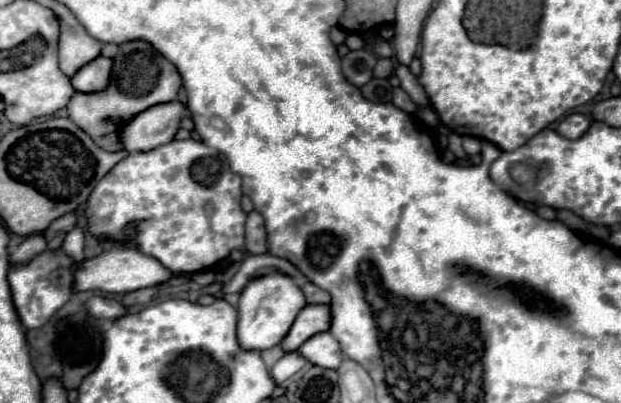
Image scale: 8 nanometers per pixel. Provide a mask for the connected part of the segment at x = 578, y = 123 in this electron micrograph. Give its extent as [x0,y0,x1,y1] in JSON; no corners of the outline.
[558,113,592,139]

